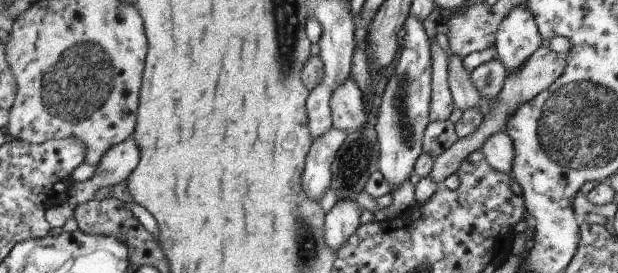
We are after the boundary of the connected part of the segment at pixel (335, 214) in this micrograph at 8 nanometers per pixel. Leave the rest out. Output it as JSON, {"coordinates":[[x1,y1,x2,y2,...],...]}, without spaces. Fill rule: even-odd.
{"coordinates":[[339,199,324,214,324,239,334,254,340,244,360,225,359,214,362,209,355,200]]}

